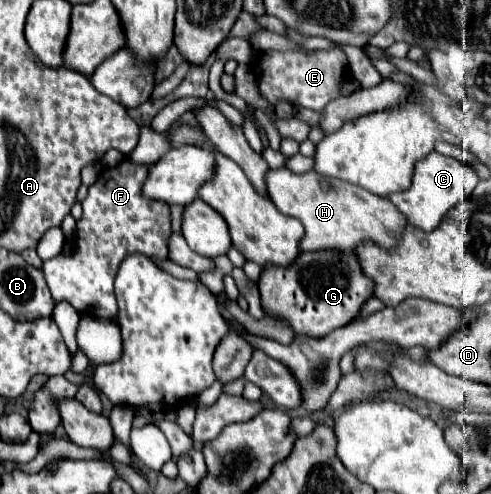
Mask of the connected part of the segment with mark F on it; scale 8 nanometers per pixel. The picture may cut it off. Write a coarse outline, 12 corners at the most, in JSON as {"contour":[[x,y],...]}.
{"contour":[[125,159],[89,187],[71,255],[43,263],[55,303],[117,321],[133,251],[167,259],[169,207]]}

